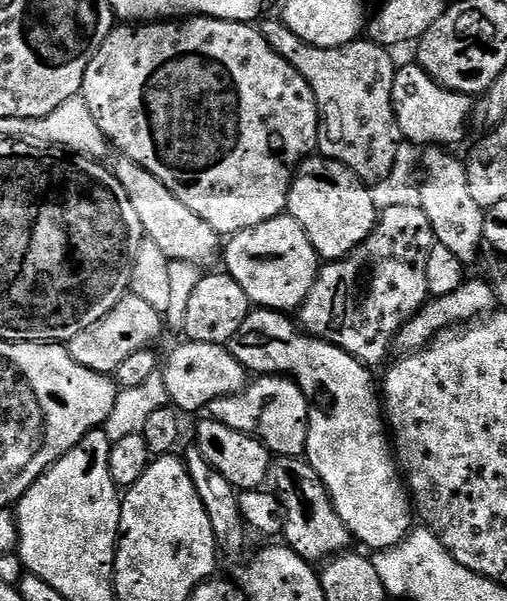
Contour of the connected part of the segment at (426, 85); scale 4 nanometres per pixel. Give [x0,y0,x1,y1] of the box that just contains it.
[392,63,474,147]

